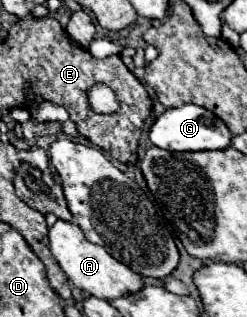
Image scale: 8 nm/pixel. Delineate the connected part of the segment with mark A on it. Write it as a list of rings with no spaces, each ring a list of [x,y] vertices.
[[[56,220],[56,224],[50,226],[50,230],[48,230],[48,238],[50,238],[52,256],[56,258],[56,262],[60,264],[60,268],[68,276],[68,280],[76,288],[84,290],[90,296],[104,298],[104,300],[114,300],[114,298],[132,294],[132,292],[136,292],[144,286],[142,278],[136,272],[132,272],[128,266],[124,266],[122,262],[112,258],[102,246],[88,242],[84,238],[80,226],[72,224],[72,222],[66,222],[66,220]]]

